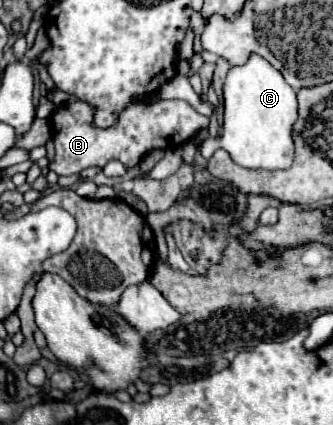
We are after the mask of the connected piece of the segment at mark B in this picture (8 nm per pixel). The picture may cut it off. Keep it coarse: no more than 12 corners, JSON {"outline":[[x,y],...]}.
{"outline":[[185,100],[131,104],[95,130],[91,108],[51,112],[55,160],[73,176],[183,146],[209,124]]}

